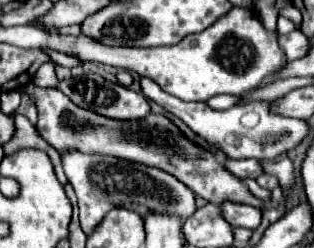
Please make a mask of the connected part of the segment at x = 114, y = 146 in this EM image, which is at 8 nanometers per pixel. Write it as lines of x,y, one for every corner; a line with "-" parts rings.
33,84
27,86
27,94
35,96
39,120
37,120
37,134
53,146
61,156
67,152
83,152
83,154
101,154
101,156
115,156
121,160
131,160
147,166
155,166
159,170
171,172
183,184
187,184
197,196
223,204
223,202
239,202
263,208
263,202
255,198
249,188
223,168
217,160
215,152
201,148
199,144
191,142
167,116
163,114
147,114
143,120
113,120
105,118
97,112
85,110
73,104
63,92
57,88
37,88

